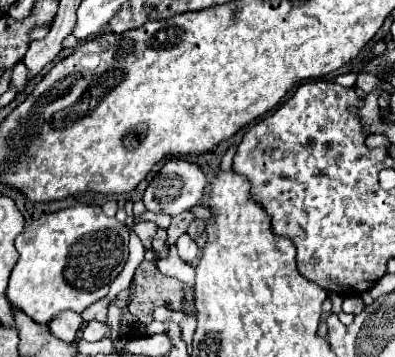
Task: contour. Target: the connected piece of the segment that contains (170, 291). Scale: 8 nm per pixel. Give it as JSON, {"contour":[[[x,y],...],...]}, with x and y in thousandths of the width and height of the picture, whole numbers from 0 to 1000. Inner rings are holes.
{"contour":[[[359,731],[359,742],[344,754],[344,770],[324,810],[329,826],[329,877],[339,888],[354,888],[334,910],[334,950],[354,944],[354,916],[380,910],[390,899],[385,877],[400,854],[430,860],[441,871],[466,871],[466,815],[461,793],[441,776],[410,770],[385,731]]]}

